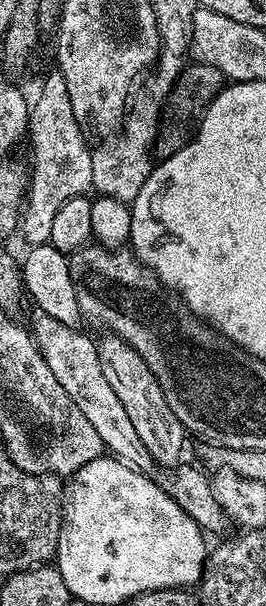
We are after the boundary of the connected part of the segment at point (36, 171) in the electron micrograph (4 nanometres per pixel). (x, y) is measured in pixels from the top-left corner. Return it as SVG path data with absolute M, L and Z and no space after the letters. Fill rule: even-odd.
M52 74L44 80L36 105L28 113L27 135L32 135L32 168L27 185L26 203L18 220L18 231L24 235L27 245L47 244L52 239L50 229L54 226L54 214L58 206L74 196L87 193L92 188L92 154L84 141L85 129L74 118L70 96L66 94L66 82Z

